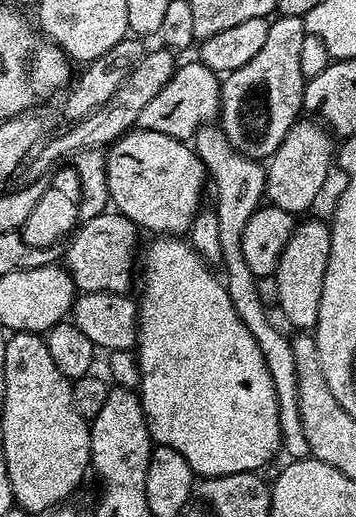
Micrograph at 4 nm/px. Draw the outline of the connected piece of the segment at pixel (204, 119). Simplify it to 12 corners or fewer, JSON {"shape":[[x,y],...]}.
{"shape":[[177,68],[140,113],[143,131],[190,141],[222,110],[220,77]]}

